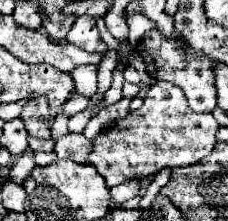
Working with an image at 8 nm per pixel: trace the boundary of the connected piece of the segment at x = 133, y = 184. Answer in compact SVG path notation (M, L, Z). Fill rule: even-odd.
M127 181L127 183L121 183L117 187L111 187L113 203L121 205L123 201L127 201L131 197L137 197L139 191L141 191L141 181Z

